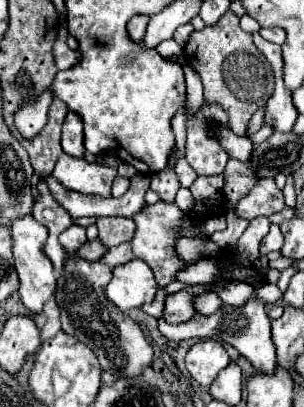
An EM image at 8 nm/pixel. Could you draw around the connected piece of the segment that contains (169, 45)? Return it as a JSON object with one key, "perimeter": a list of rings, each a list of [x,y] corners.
{"perimeter":[[[171,38],[171,40],[163,40],[159,46],[157,46],[157,52],[163,56],[163,58],[177,58],[181,54],[181,46]]]}

